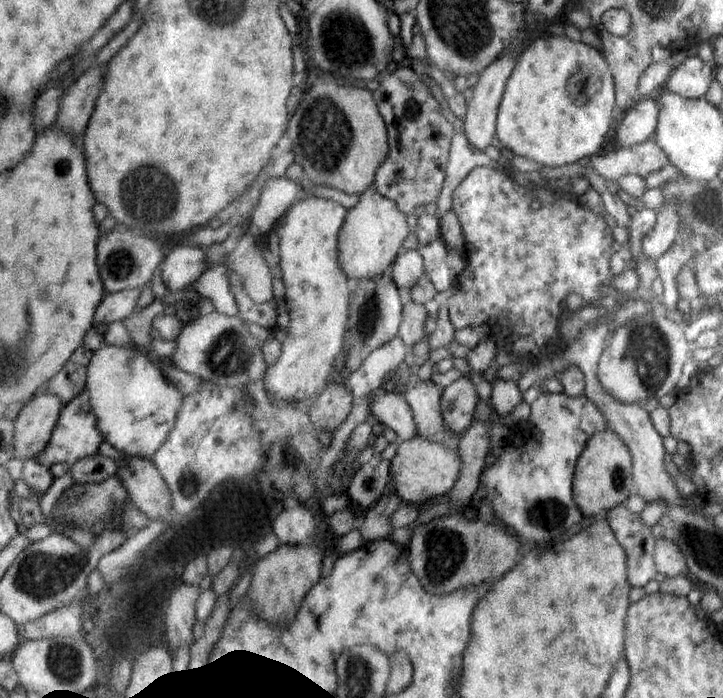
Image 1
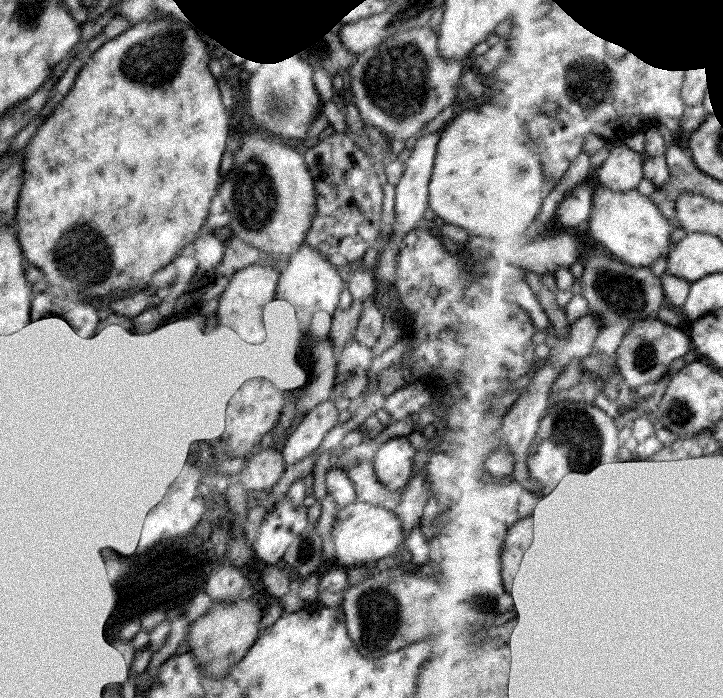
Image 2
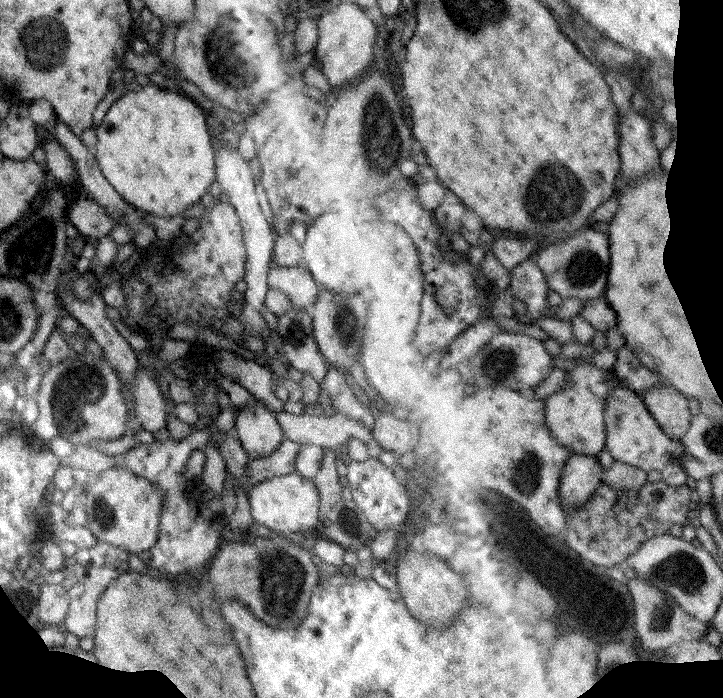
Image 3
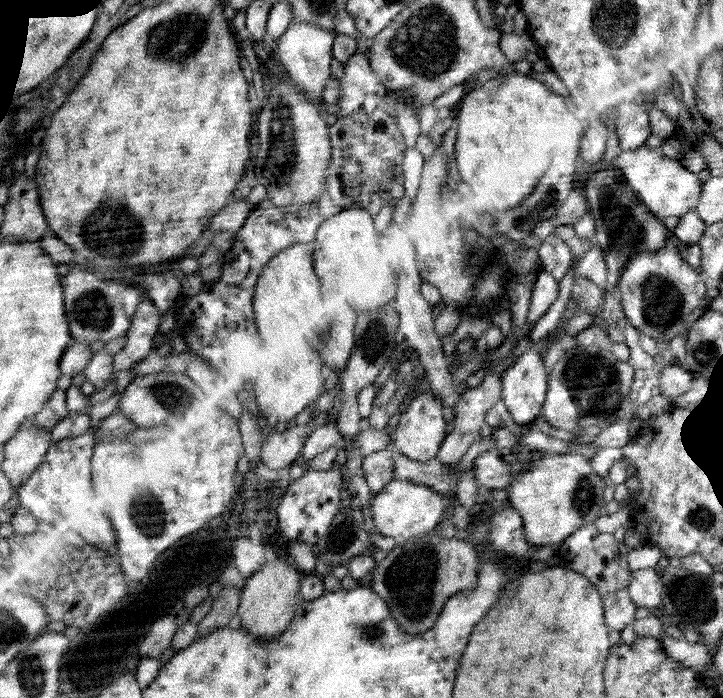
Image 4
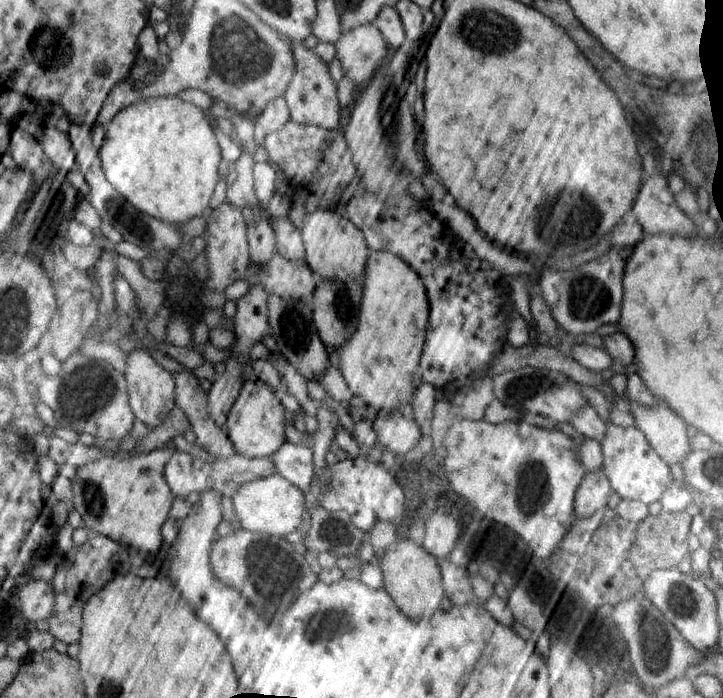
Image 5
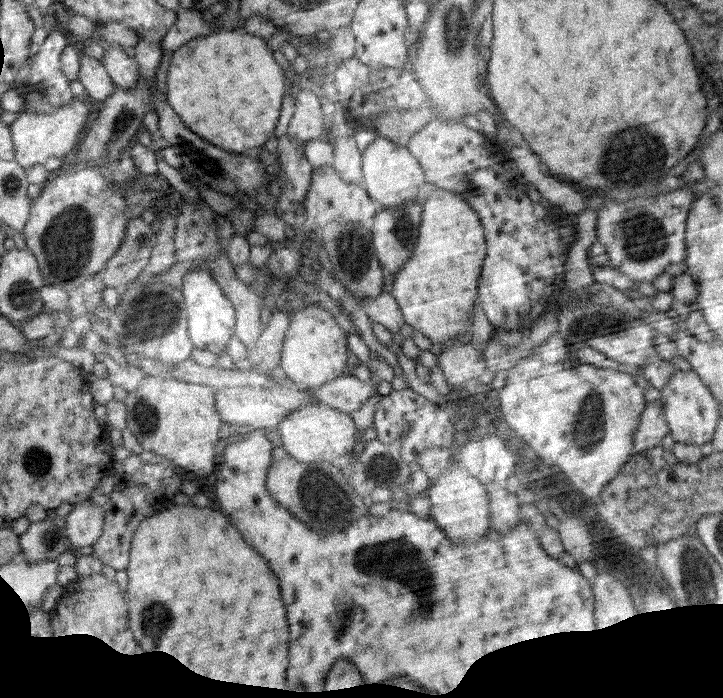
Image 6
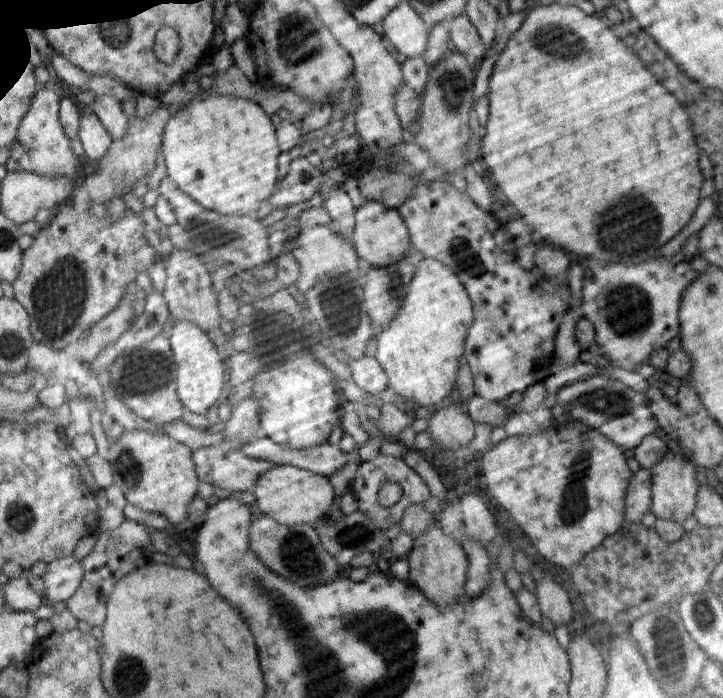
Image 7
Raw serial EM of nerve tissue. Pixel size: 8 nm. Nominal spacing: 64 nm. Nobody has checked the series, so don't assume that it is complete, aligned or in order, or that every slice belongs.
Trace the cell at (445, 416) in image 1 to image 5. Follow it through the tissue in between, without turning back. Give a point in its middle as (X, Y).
(255, 429)

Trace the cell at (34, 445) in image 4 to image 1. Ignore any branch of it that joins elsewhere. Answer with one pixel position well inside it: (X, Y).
(31, 430)

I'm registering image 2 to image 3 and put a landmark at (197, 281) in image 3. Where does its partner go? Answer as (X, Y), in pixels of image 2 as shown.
(449, 304)

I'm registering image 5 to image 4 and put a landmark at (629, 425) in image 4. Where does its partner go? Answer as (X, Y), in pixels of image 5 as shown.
(46, 439)

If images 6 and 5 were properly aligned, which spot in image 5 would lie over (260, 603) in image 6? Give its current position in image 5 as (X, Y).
(212, 673)

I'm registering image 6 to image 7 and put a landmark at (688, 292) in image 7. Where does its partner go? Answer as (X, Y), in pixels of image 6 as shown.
(699, 214)

